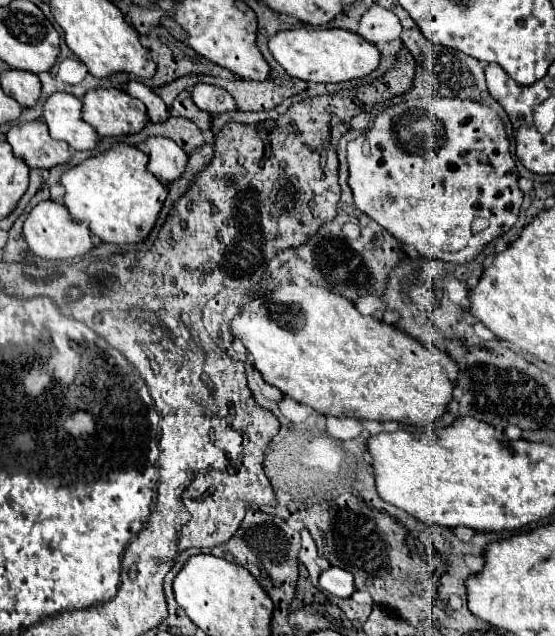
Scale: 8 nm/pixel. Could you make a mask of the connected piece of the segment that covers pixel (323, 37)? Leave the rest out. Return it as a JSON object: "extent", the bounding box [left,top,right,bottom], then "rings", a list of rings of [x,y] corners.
{"extent":[268,29,380,83],"rings":[[[346,29],[280,31],[268,41],[268,49],[290,77],[314,83],[340,83],[366,77],[380,63],[380,51],[360,35]]]}

